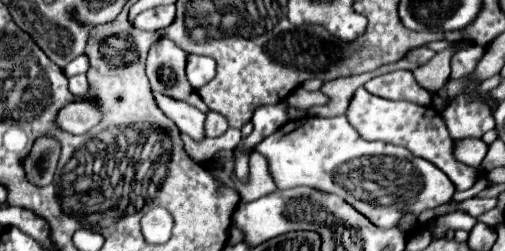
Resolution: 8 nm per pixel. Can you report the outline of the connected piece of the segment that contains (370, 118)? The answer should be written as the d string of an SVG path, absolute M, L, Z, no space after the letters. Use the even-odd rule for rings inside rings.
M358 88L348 104L346 118L364 140L380 140L380 142L404 146L412 154L416 154L424 160L430 160L444 174L448 174L448 178L456 184L458 190L472 188L472 184L476 182L478 170L454 160L452 138L448 136L448 130L444 128L444 120L440 116L440 112L430 108L430 106L418 106L412 102L392 102L392 100L384 100L384 98L374 96L374 94L366 92L364 88Z

